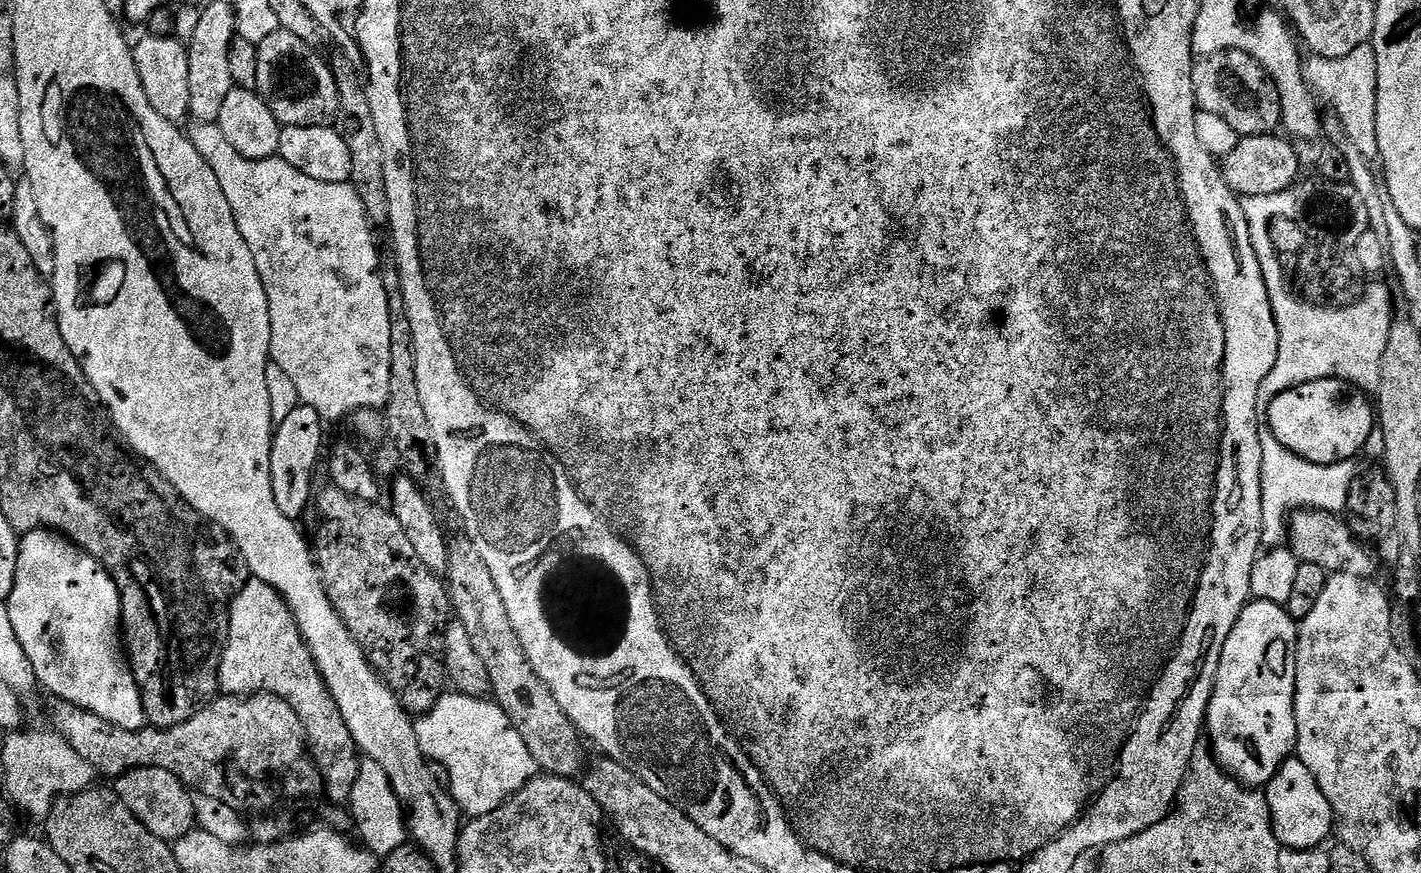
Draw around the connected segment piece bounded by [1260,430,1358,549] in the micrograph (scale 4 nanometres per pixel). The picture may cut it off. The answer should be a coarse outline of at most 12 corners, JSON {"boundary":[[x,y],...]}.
{"boundary":[[1261,431],[1265,549],[1301,510],[1347,509],[1356,464],[1315,464]]}

